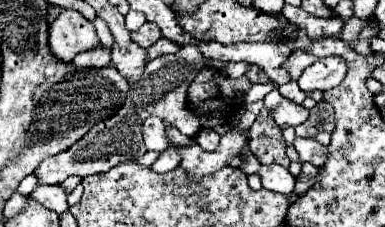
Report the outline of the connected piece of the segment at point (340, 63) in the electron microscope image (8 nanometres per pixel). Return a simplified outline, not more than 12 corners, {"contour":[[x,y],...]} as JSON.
{"contour":[[338,55],[312,63],[298,79],[306,93],[328,91],[344,79],[348,65]]}

